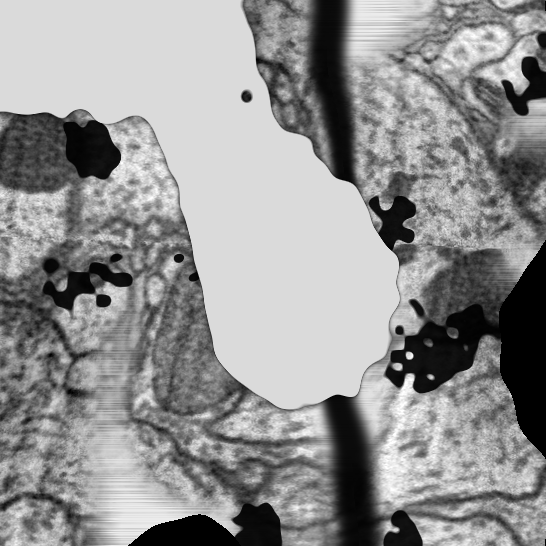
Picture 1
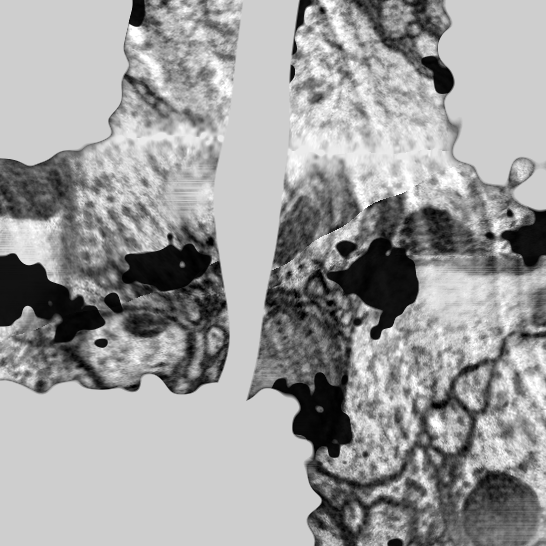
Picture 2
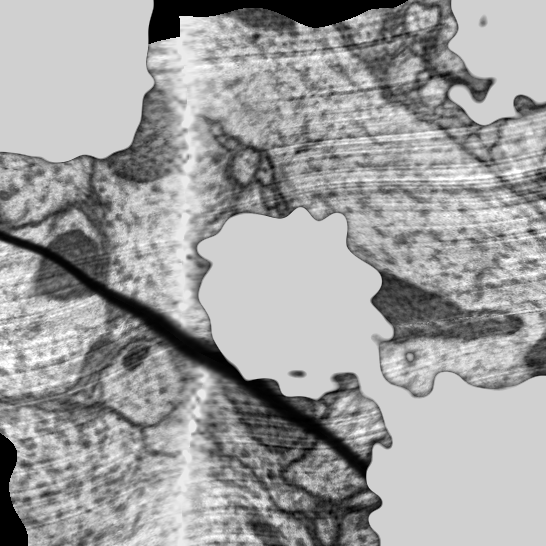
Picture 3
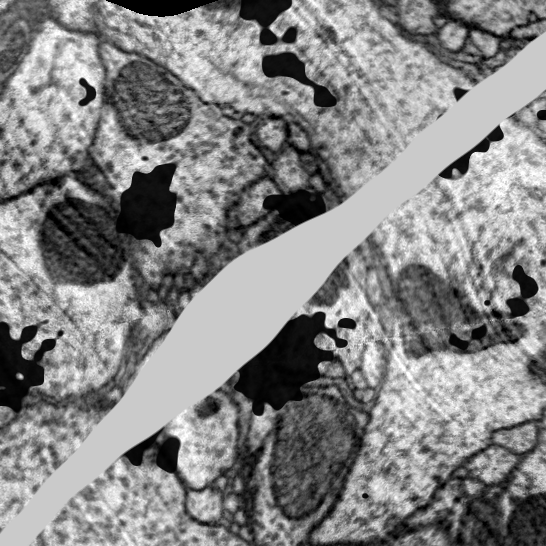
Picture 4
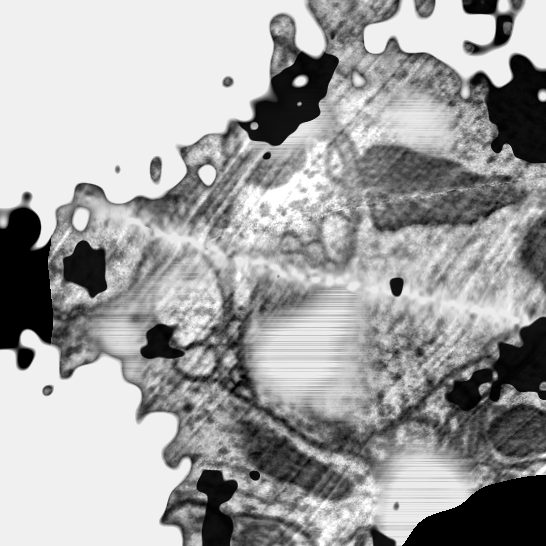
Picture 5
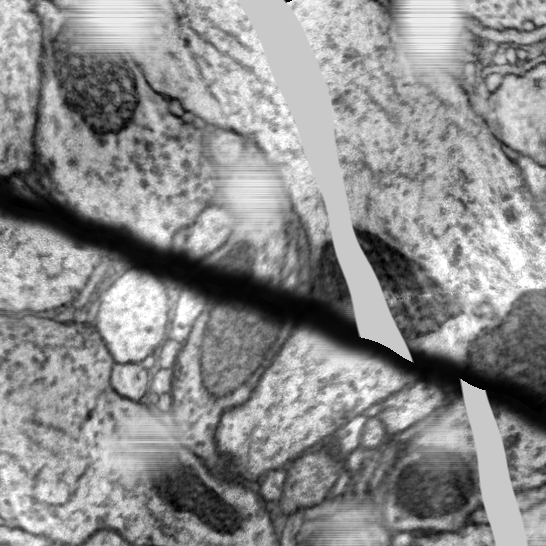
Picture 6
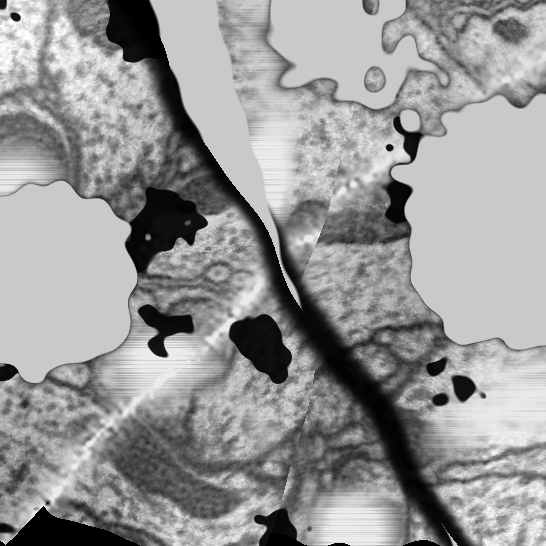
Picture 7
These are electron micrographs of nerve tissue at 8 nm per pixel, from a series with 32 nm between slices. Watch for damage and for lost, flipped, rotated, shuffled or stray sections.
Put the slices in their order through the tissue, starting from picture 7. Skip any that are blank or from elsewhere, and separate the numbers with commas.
7, 6, 5, 4, 3, 2, 1

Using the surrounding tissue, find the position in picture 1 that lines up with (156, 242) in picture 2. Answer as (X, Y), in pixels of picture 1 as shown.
(169, 182)

